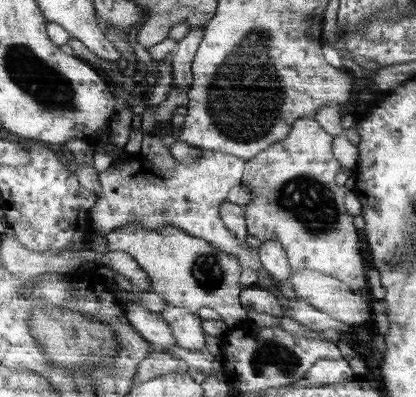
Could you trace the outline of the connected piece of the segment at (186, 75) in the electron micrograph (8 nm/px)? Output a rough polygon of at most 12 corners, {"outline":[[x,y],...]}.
{"outline":[[192,27],[174,51],[174,85],[188,93],[206,27]]}

